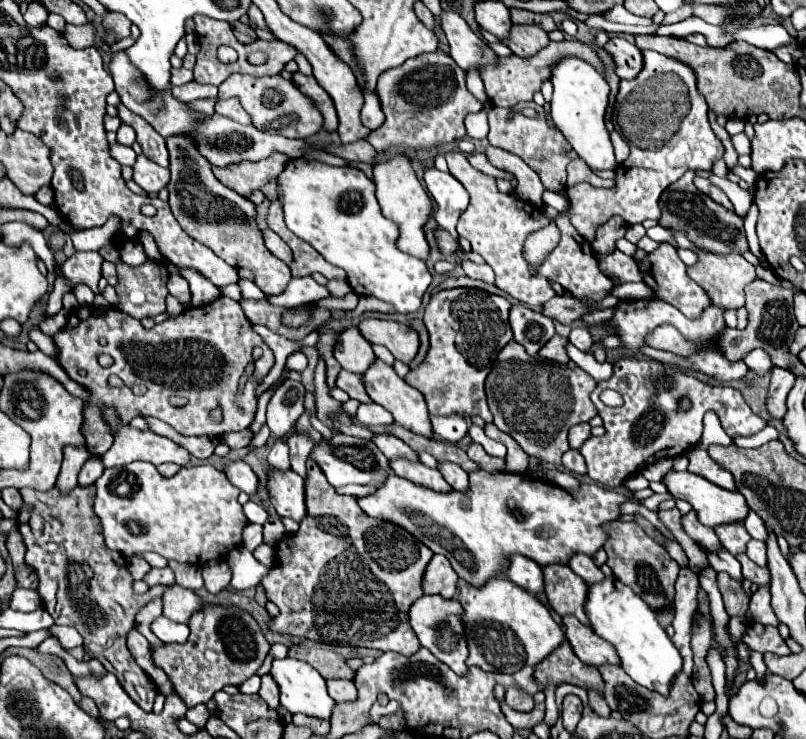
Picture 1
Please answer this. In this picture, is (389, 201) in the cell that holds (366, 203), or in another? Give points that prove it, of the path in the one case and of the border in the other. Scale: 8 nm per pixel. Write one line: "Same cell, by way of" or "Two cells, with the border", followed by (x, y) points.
Two cells, with the border (373, 179), (376, 186), (376, 199), (380, 204), (384, 217), (398, 224), (399, 239), (397, 240), (397, 246), (402, 251), (419, 257), (426, 262)

